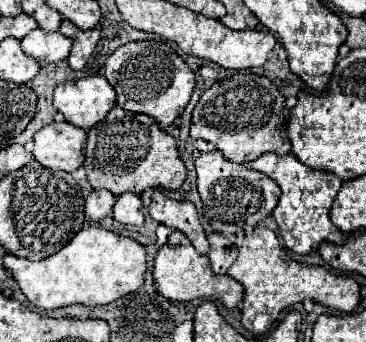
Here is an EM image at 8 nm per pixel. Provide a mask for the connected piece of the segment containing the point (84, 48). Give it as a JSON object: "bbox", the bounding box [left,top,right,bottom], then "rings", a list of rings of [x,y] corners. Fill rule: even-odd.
{"bbox":[59,21,101,71],"rings":[[[63,21],[61,29],[59,29],[65,37],[73,39],[73,49],[67,57],[67,63],[73,71],[79,71],[87,65],[87,59],[93,55],[99,39],[101,39],[101,29],[95,27],[91,31],[81,31],[79,27],[75,27],[71,21]]]}

